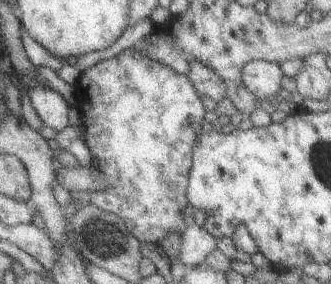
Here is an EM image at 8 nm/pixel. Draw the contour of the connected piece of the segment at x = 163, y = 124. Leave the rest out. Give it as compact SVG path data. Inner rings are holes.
M123 50L116 57L106 59L104 61L98 61L96 65L92 65L90 69L83 71L78 79L75 81L74 86L78 86L78 89L82 89L82 101L86 101L86 112L81 114L82 120L82 139L85 141L88 153L97 160L98 169L106 177L106 187L102 191L88 191L88 193L69 193L71 201L77 207L82 205L94 205L101 211L114 213L119 219L122 219L126 229L130 231L131 236L138 242L159 244L162 237L166 236L166 233L178 233L182 232L184 227L184 221L182 221L182 209L188 206L186 203L186 197L184 197L184 191L186 190L187 176L191 165L191 150L193 144L199 138L200 128L203 122L204 105L196 95L190 81L185 75L178 75L165 67L162 63L149 59L146 55L138 53L138 51Z

